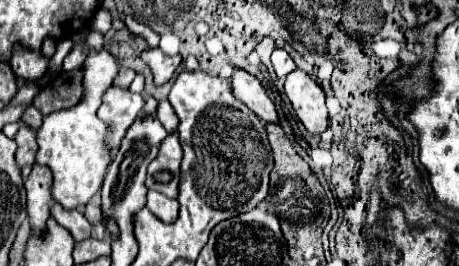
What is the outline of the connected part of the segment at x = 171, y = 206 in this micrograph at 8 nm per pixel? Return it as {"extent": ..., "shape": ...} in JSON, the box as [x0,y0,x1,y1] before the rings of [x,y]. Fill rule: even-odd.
{"extent":[146,190,178,222],"shape":[[[148,190],[148,204],[146,208],[150,208],[150,212],[154,216],[158,216],[162,222],[174,222],[178,218],[178,202],[166,198],[164,194],[156,192],[156,190]]]}

